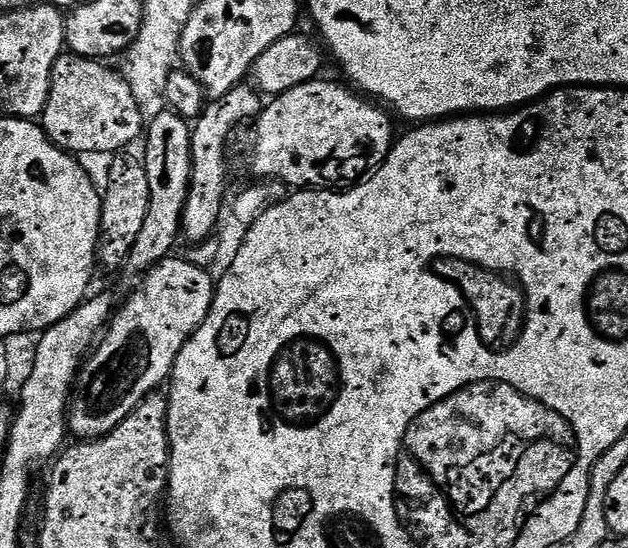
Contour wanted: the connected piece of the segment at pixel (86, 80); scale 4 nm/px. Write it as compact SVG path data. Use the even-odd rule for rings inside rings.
M66 51L52 67L50 94L40 124L50 142L71 155L118 155L125 145L143 136L141 107L133 98L132 87L117 68L109 69L106 65L109 64Z

